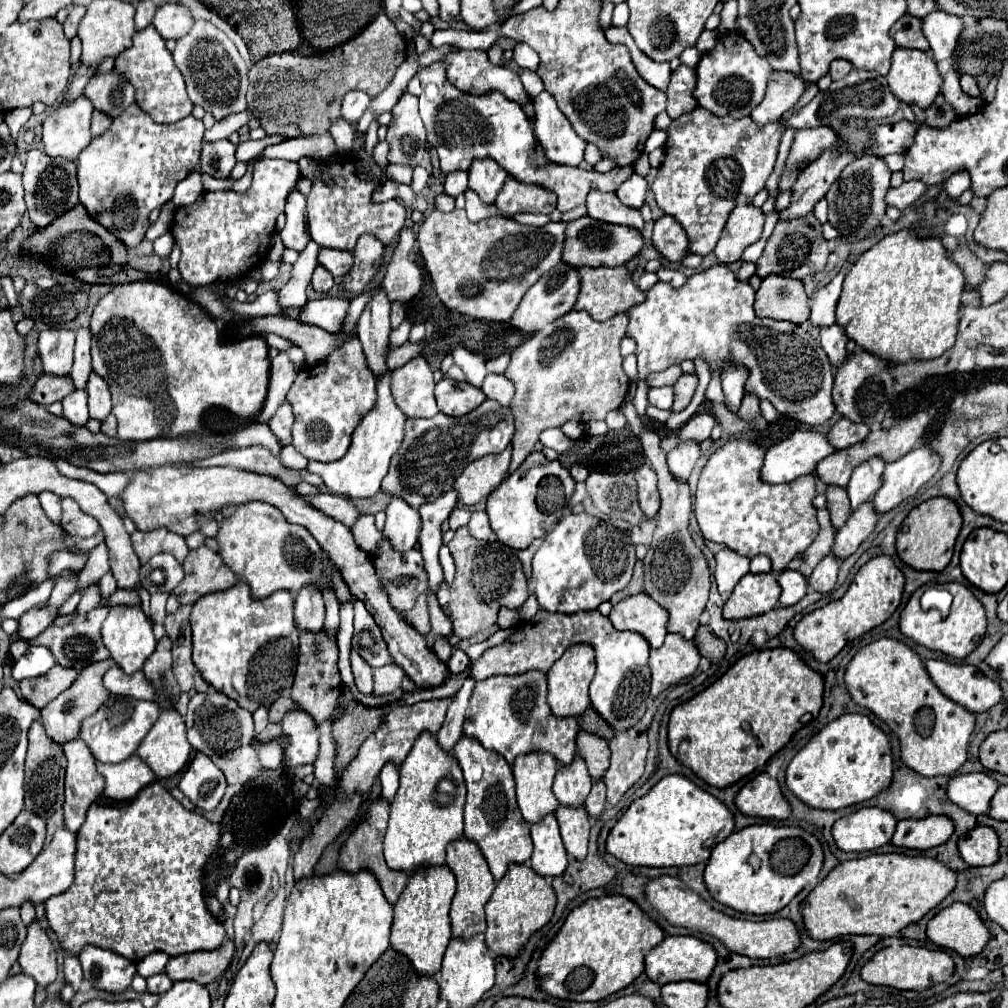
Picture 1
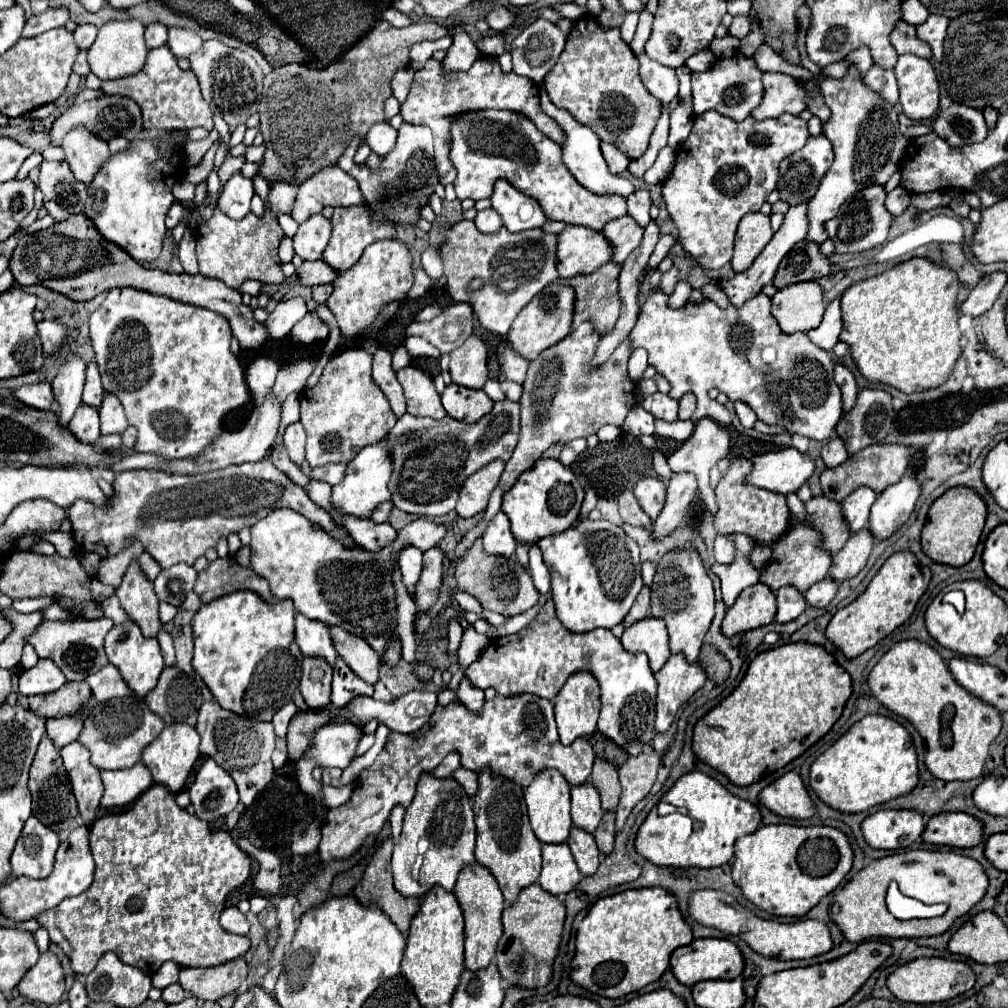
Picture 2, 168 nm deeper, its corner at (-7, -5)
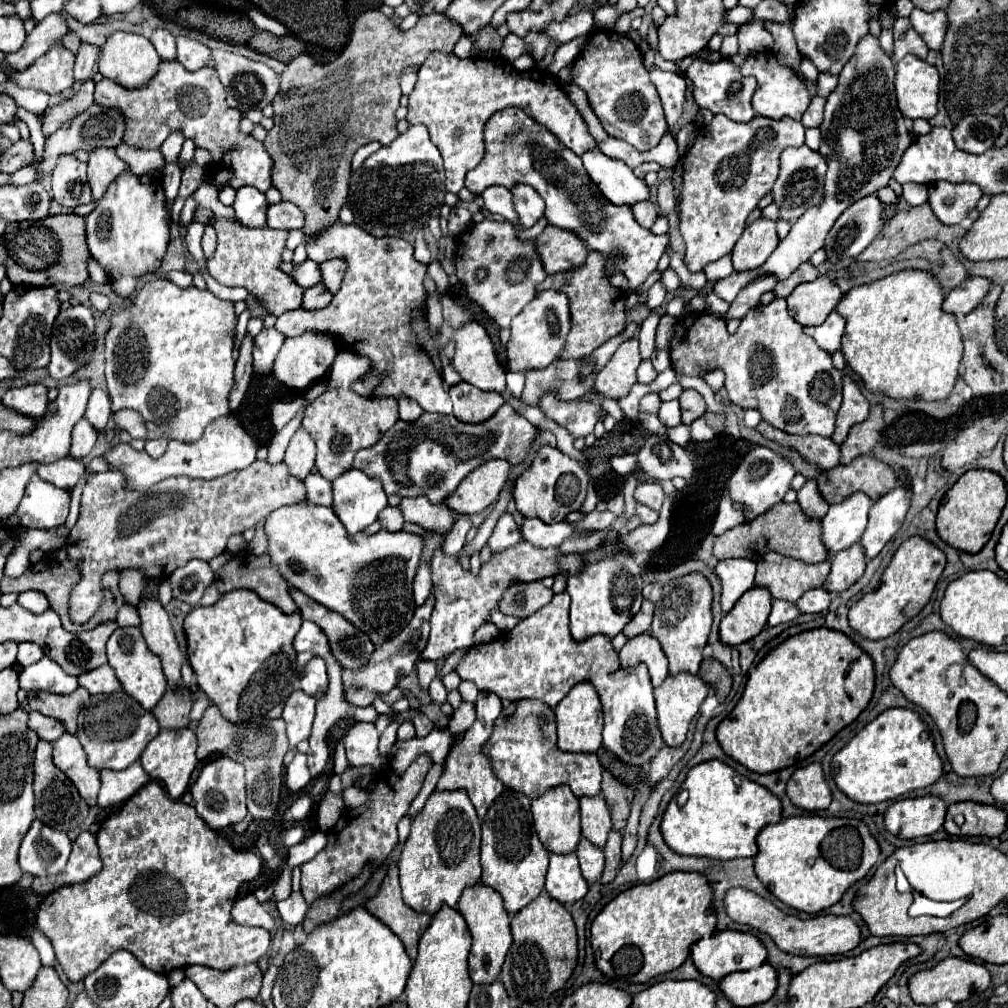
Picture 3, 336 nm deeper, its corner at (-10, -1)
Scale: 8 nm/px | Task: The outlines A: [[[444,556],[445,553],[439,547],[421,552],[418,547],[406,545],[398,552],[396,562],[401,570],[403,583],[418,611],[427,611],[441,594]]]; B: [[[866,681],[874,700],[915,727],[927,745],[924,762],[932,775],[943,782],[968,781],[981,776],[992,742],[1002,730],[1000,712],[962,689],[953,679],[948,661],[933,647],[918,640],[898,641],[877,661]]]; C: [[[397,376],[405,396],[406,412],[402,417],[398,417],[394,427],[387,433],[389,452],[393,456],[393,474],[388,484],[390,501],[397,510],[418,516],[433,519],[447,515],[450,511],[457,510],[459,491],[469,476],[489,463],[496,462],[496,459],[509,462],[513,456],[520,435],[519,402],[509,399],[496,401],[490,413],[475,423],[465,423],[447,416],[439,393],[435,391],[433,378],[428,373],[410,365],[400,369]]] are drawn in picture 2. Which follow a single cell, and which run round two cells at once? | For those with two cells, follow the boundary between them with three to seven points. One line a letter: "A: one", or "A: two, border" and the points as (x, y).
A: two, border (423, 552), (419, 577), (416, 580), (412, 595)
B: one
C: two, border (406, 412), (415, 416), (429, 416), (436, 419), (446, 416)

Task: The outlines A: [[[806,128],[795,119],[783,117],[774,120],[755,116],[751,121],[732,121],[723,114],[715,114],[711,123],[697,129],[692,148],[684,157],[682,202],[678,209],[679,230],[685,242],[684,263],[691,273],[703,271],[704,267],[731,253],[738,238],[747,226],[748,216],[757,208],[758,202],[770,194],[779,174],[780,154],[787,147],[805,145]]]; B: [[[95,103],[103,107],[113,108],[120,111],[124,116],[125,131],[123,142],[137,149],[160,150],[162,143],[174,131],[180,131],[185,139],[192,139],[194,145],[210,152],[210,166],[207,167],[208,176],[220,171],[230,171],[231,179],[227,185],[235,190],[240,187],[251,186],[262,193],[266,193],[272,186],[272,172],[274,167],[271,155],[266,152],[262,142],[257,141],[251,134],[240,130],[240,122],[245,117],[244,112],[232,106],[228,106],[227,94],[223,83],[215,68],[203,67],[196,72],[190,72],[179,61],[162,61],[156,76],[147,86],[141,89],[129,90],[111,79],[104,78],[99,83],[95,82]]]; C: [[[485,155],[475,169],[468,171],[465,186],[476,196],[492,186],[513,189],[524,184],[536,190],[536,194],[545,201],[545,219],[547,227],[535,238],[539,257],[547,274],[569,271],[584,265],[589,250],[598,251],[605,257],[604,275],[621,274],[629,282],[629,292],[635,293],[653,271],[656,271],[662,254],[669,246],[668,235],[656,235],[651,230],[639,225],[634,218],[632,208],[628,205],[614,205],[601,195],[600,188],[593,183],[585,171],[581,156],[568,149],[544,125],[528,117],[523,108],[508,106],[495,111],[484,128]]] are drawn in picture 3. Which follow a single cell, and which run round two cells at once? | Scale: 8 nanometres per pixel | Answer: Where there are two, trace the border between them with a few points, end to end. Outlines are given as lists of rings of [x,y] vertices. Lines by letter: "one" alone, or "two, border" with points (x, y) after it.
A: one
B: one
C: two, border (549, 224), (573, 232), (585, 244), (588, 250)

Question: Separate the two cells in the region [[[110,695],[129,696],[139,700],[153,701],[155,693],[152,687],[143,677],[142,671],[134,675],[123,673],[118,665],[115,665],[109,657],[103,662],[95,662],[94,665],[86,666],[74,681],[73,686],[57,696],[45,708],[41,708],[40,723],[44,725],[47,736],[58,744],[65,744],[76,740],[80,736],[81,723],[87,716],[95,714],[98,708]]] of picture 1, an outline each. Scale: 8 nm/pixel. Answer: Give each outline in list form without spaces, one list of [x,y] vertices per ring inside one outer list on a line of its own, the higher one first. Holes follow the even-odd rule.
[[[109,657],[103,662],[95,662],[94,665],[86,666],[74,681],[73,686],[57,696],[45,708],[41,708],[40,723],[44,725],[47,736],[58,744],[65,744],[76,740],[80,736],[81,723],[87,716],[95,714],[103,702],[111,695],[108,690],[103,689],[103,675],[113,666]]]
[[[113,664],[103,675],[103,689],[108,690],[111,695],[129,696],[139,700],[153,701],[155,693],[152,687],[143,677],[142,671],[134,675],[123,673],[118,665]]]

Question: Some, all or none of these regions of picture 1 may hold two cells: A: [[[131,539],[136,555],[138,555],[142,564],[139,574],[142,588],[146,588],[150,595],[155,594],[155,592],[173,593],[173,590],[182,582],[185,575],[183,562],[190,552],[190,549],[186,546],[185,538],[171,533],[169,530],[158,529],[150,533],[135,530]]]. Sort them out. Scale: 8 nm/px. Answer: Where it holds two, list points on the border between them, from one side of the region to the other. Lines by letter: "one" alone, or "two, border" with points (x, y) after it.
A: two, border (142, 565), (156, 553), (160, 552), (170, 553), (182, 565)

